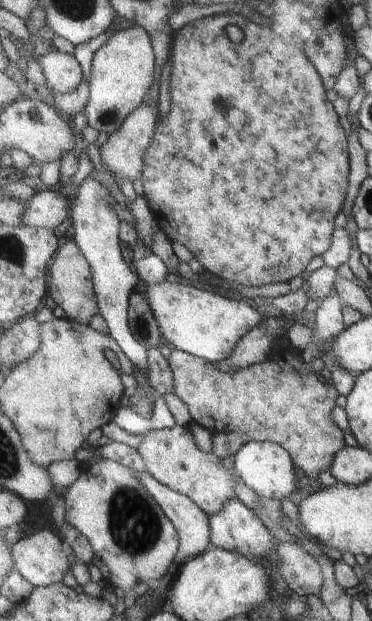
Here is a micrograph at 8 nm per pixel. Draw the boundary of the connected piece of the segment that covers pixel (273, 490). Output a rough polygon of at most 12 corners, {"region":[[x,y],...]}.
{"region":[[251,440],[235,467],[261,497],[298,491],[297,464],[280,443]]}

